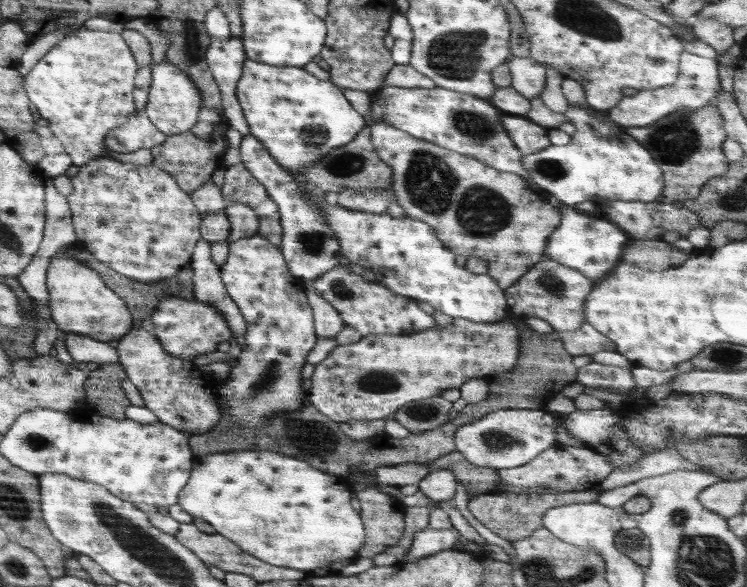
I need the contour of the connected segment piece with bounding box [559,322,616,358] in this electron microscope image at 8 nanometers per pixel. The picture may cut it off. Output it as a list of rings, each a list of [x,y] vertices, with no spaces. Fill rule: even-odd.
[[[589,323],[582,324],[573,332],[559,332],[560,340],[568,354],[587,358],[598,351],[615,350],[616,344],[610,338],[597,332]]]

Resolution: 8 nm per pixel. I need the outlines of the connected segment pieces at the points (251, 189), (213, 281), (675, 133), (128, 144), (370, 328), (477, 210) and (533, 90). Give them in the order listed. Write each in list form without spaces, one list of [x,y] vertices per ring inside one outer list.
[[[239,162],[227,167],[224,176],[221,190],[229,208],[233,209],[237,204],[244,204],[256,210],[257,206],[267,198],[264,186],[256,181],[256,178],[244,167],[244,163]]]
[[[198,240],[190,265],[193,270],[194,297],[200,302],[216,307],[222,313],[230,326],[232,336],[246,334],[247,326],[243,314],[228,296],[219,266],[212,261],[211,244],[208,240]]]
[[[714,103],[696,112],[674,112],[645,127],[626,127],[625,131],[644,145],[662,170],[664,187],[656,201],[659,204],[674,205],[676,202],[696,199],[711,178],[728,170],[729,162],[722,150],[722,143],[728,134]]]
[[[136,110],[129,120],[107,132],[104,144],[114,152],[134,152],[140,148],[154,148],[162,144],[169,136],[156,128],[145,111]]]
[[[336,267],[312,280],[312,288],[322,295],[340,314],[345,325],[358,330],[363,337],[375,334],[406,335],[437,328],[432,316],[422,310],[416,300],[395,293],[344,267]]]
[[[384,122],[372,124],[370,130],[372,144],[380,160],[392,167],[391,190],[396,202],[406,211],[408,217],[429,225],[436,232],[436,238],[455,256],[459,255],[467,260],[486,260],[487,273],[502,289],[510,288],[520,276],[524,276],[530,268],[546,259],[548,236],[560,226],[561,214],[547,202],[542,193],[532,190],[522,176],[496,170],[475,158],[416,138]]]
[[[514,56],[506,61],[511,87],[524,98],[532,100],[542,94],[546,86],[545,66],[528,57]]]

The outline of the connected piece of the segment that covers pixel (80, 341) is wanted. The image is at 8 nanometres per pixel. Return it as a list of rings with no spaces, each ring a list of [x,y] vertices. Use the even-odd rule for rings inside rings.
[[[64,333],[64,346],[74,362],[118,363],[117,348],[106,342],[100,342],[88,335],[78,333]]]

